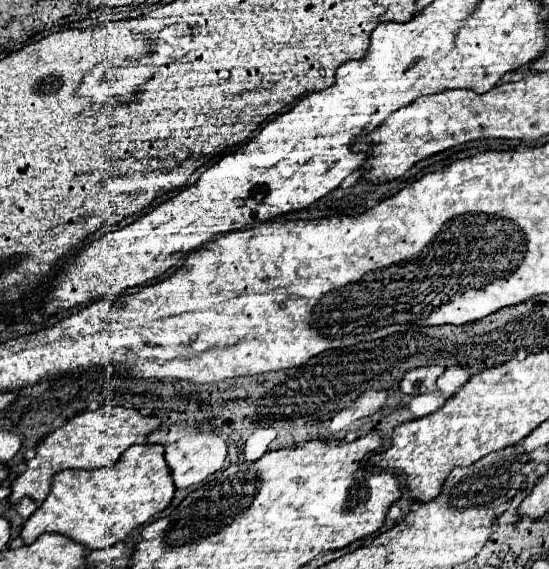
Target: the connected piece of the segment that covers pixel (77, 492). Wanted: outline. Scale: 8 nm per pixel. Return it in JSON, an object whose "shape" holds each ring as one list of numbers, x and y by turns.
{"shape":[[134,444,116,464,98,470,62,470,52,478,48,498,26,520,20,536,32,544,40,534,64,534,88,550,104,550,122,542,132,530,164,512,174,496,174,482,164,460,164,446]]}

